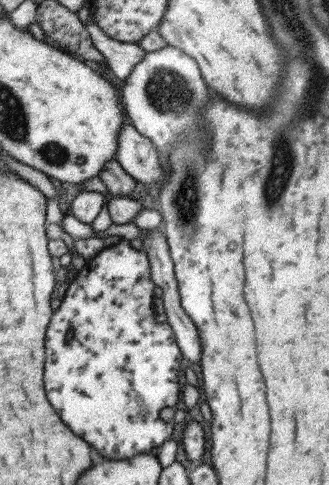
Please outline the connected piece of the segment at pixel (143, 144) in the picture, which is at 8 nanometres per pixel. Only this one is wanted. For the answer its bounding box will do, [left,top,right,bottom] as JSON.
[115,121,165,186]

